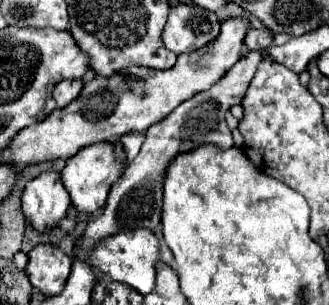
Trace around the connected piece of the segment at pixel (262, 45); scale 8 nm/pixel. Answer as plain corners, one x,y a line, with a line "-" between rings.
262,27
262,29
250,29
246,33
246,39
244,39
244,45
250,51
254,51
254,49
268,49
272,43
274,43
274,35
266,27

